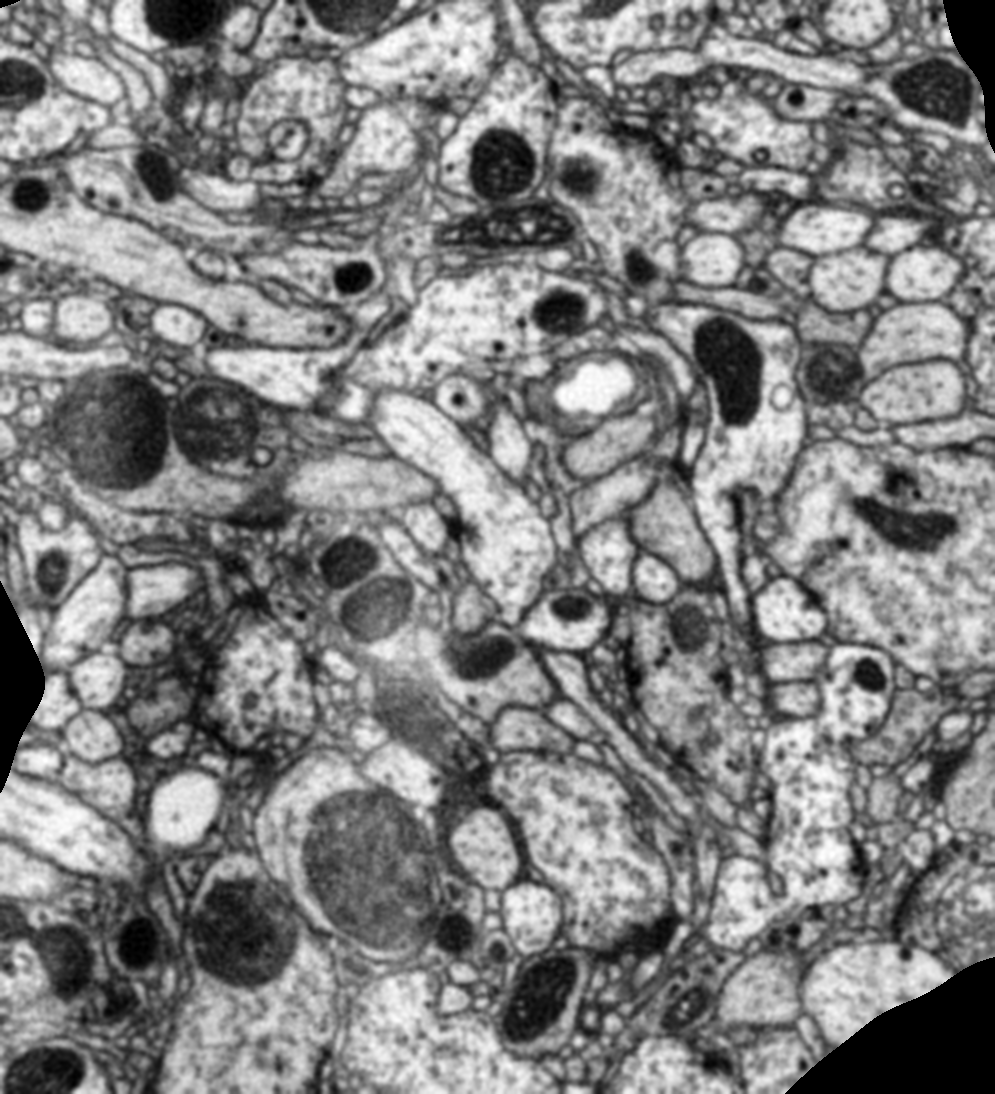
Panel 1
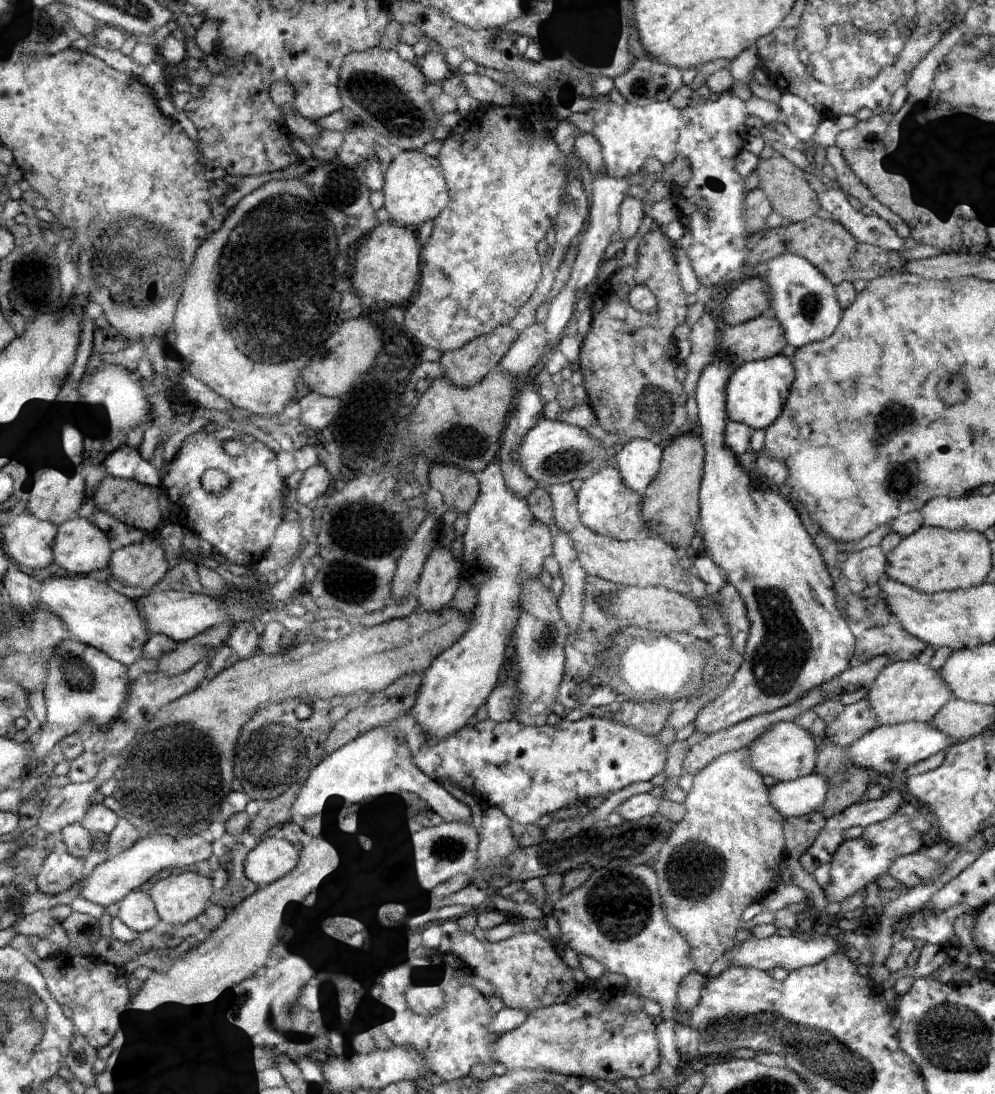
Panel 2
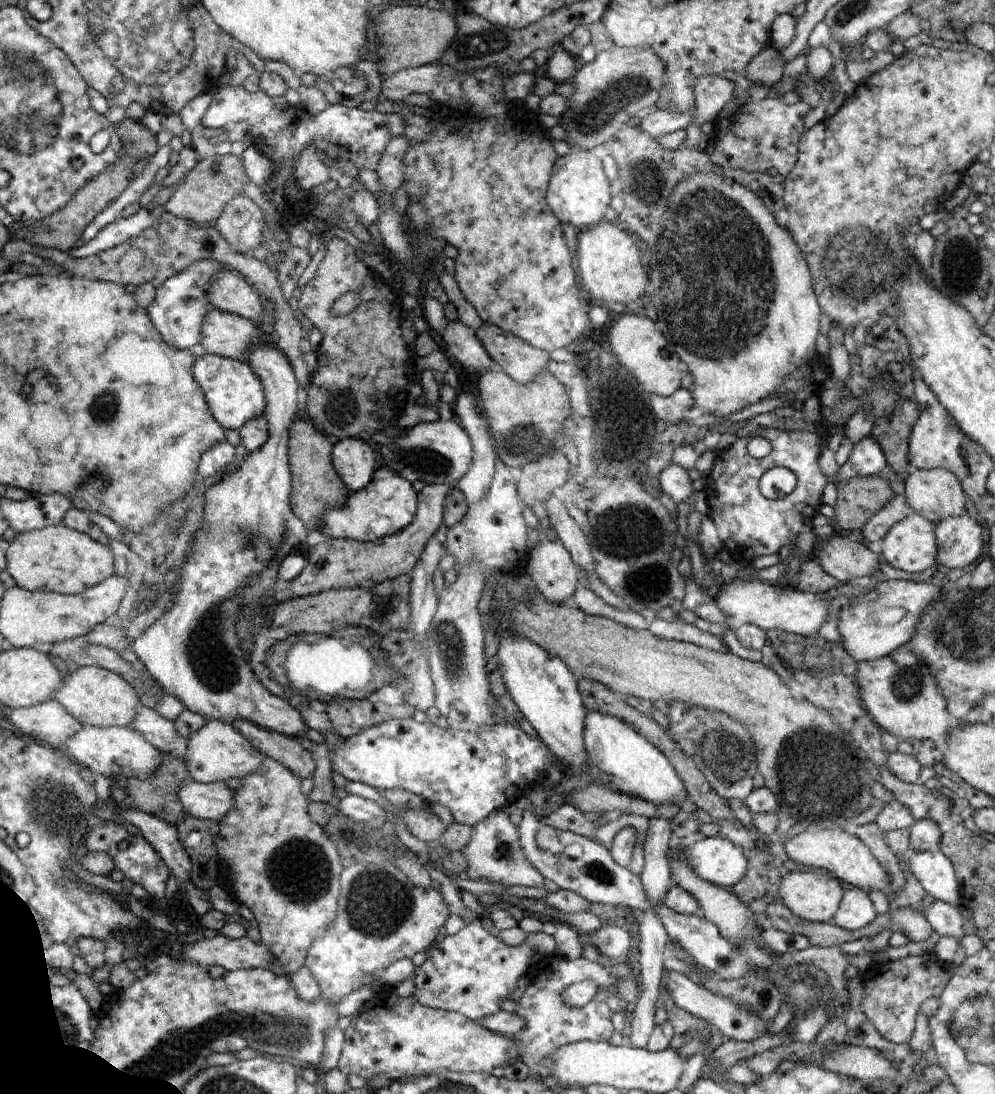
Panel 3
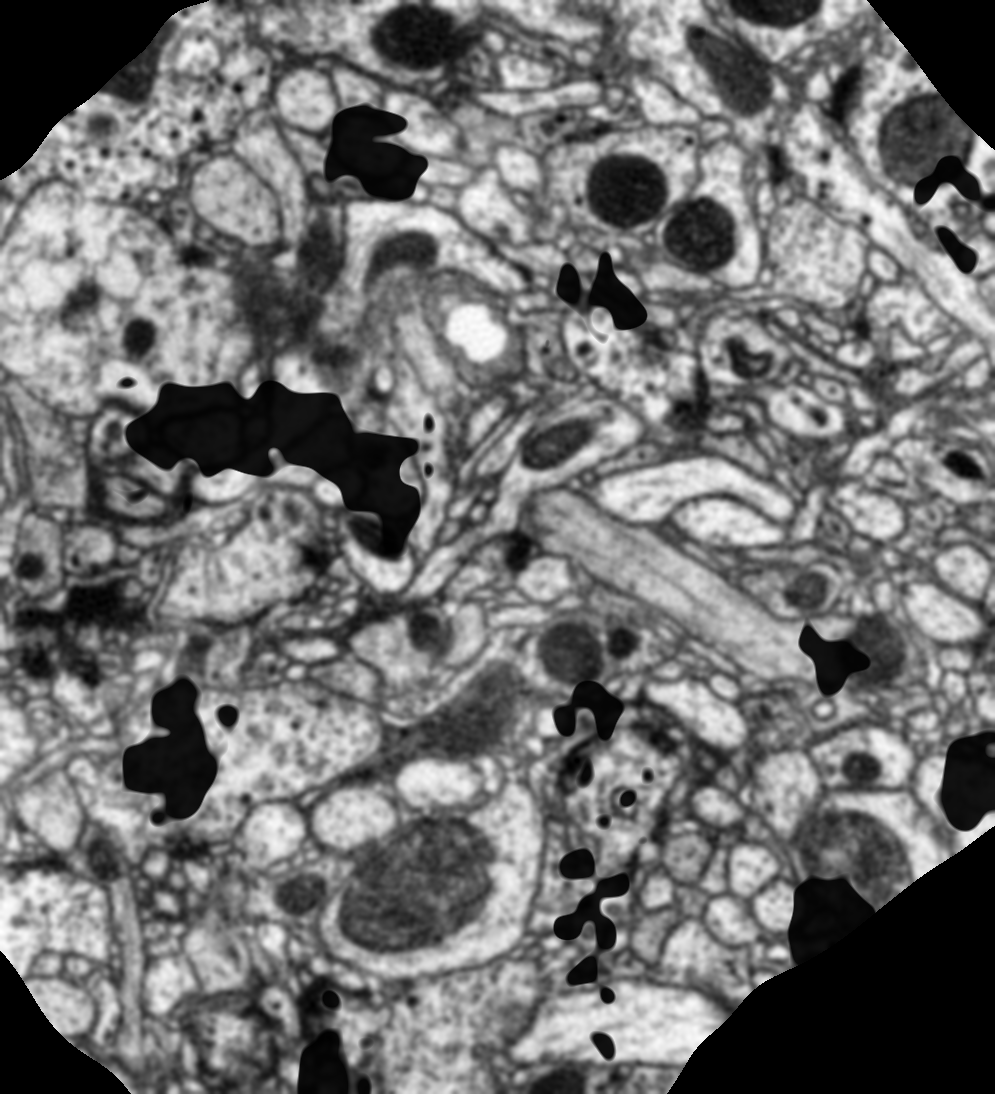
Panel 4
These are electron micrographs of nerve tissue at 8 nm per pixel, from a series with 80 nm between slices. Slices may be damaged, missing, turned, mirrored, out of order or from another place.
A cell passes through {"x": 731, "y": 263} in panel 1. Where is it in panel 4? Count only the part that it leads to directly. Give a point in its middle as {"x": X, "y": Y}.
{"x": 484, "y": 203}

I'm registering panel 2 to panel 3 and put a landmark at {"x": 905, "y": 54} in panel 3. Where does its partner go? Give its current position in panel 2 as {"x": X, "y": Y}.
{"x": 89, "y": 54}

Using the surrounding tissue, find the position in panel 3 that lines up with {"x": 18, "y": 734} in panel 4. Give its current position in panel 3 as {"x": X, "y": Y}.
{"x": 340, "y": 57}

